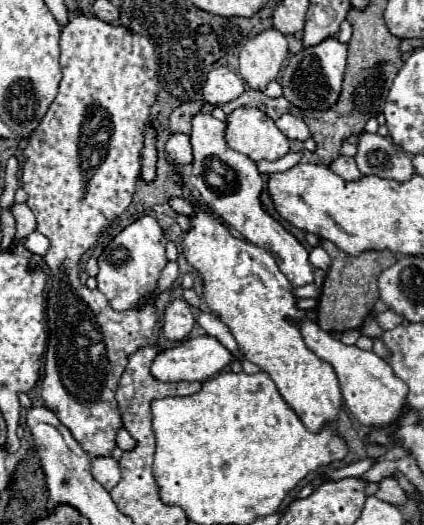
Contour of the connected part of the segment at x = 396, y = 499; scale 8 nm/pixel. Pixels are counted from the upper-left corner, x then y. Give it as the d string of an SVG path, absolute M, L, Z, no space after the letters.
M385 478L381 482L381 486L379 486L377 496L379 496L379 500L395 504L395 506L401 506L401 504L407 502L407 494L405 494L405 490L399 486L399 482L395 478Z

